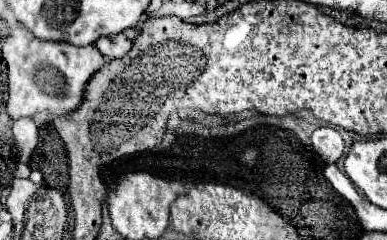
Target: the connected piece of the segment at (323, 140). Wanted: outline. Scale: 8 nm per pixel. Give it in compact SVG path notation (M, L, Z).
M320 126L312 134L312 146L326 164L334 164L344 154L344 140L332 126Z

